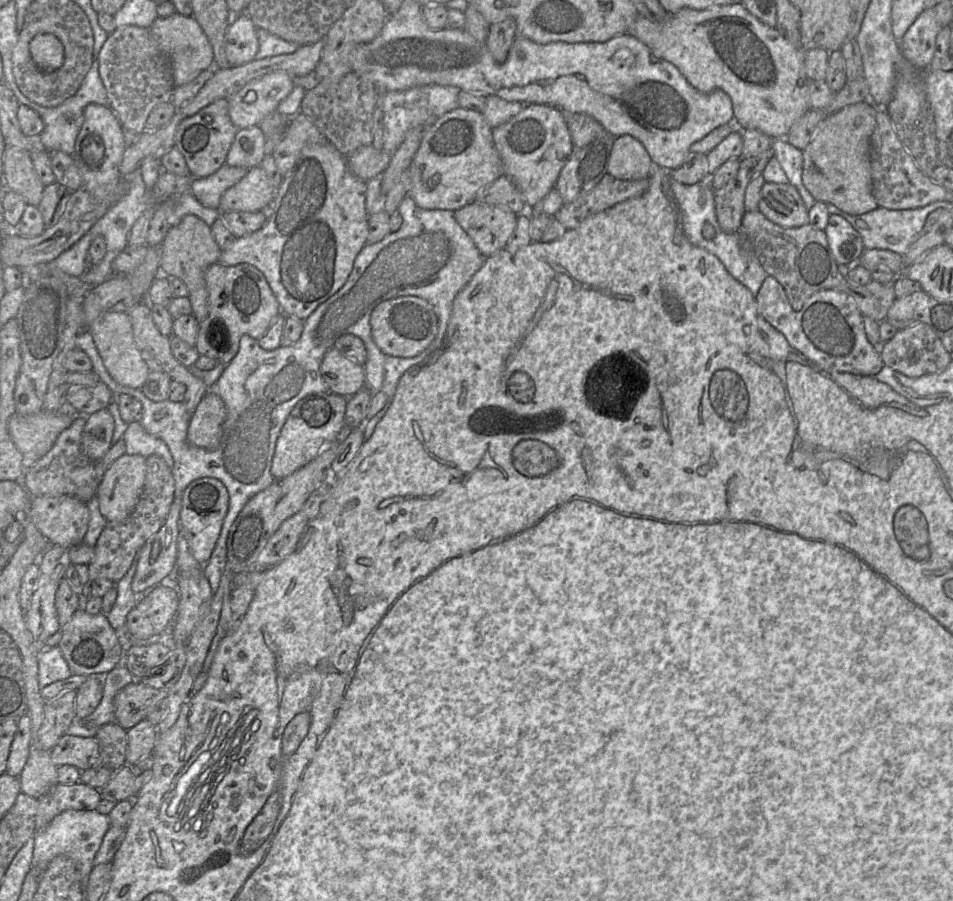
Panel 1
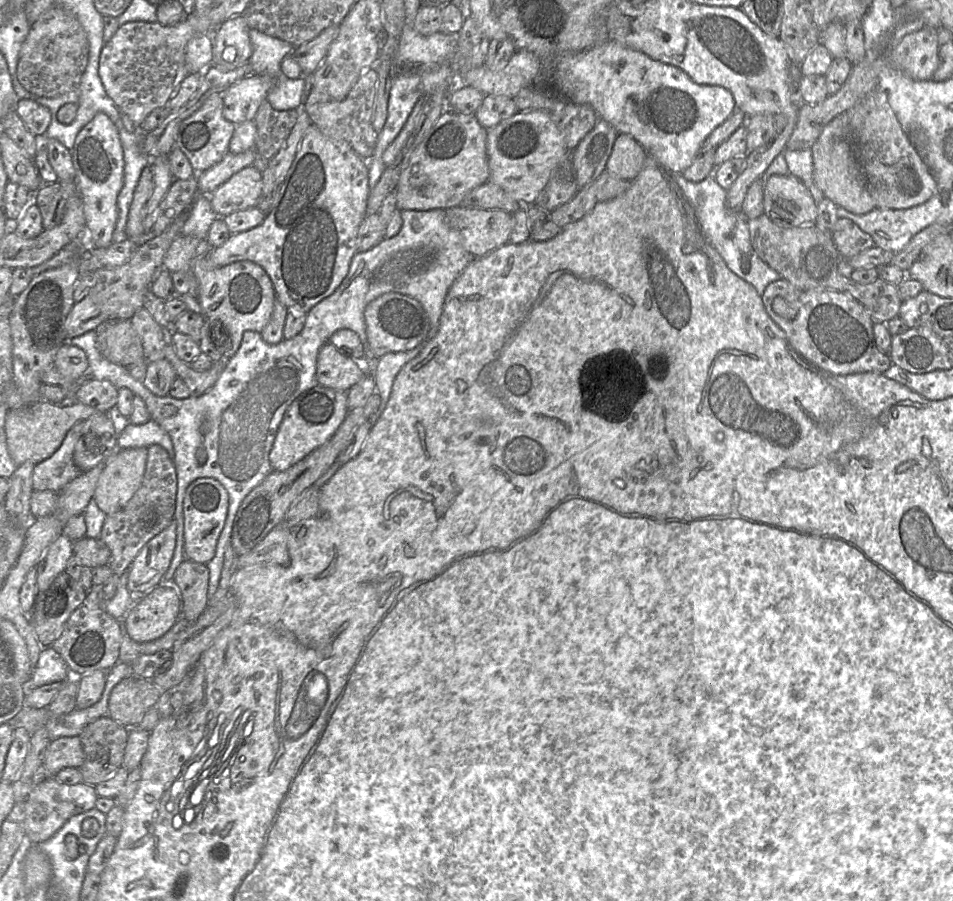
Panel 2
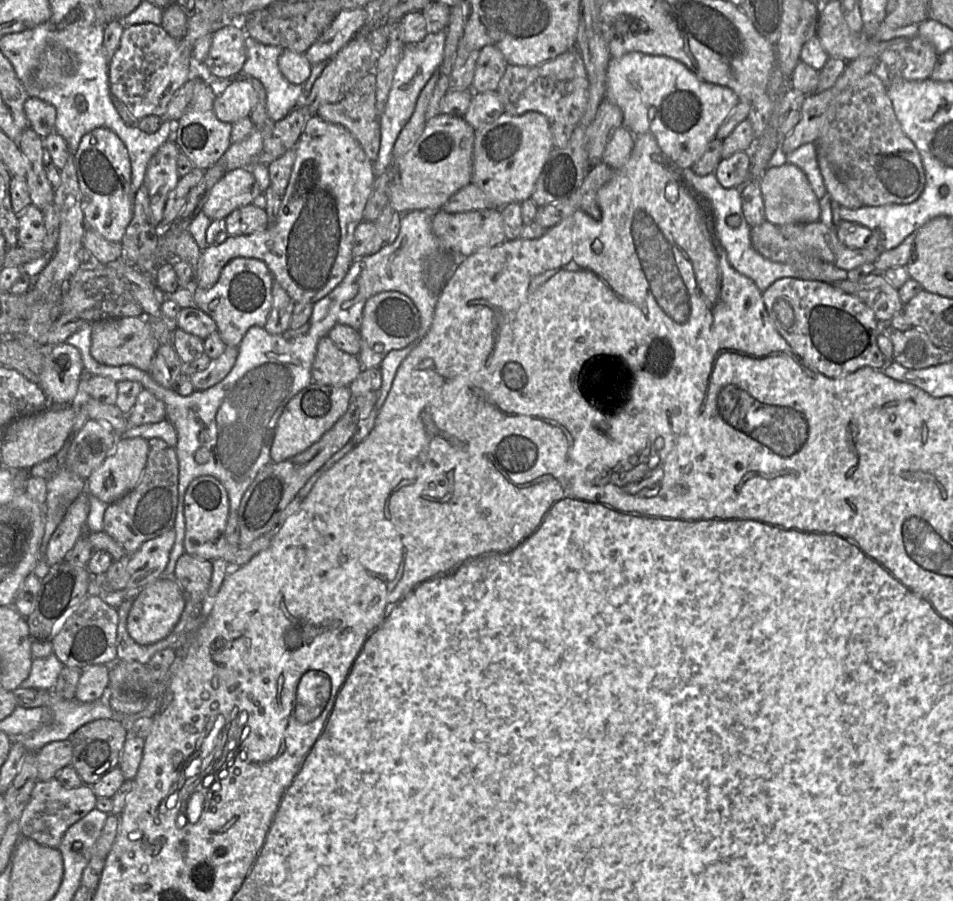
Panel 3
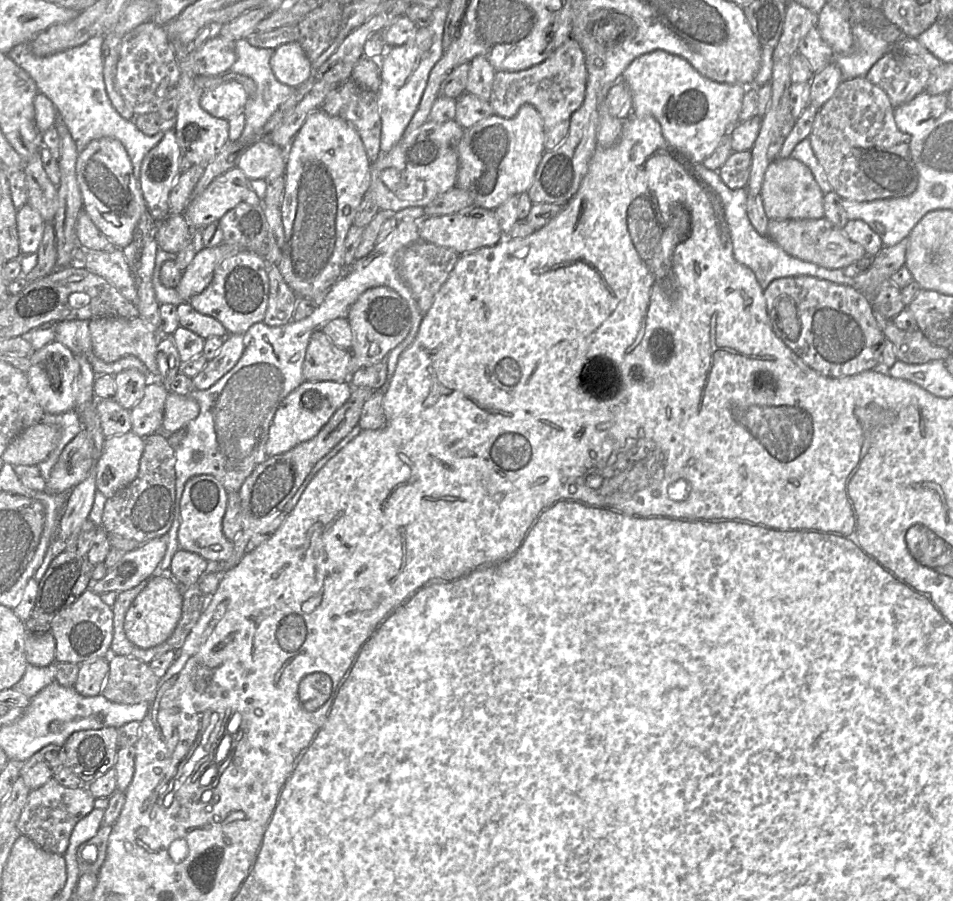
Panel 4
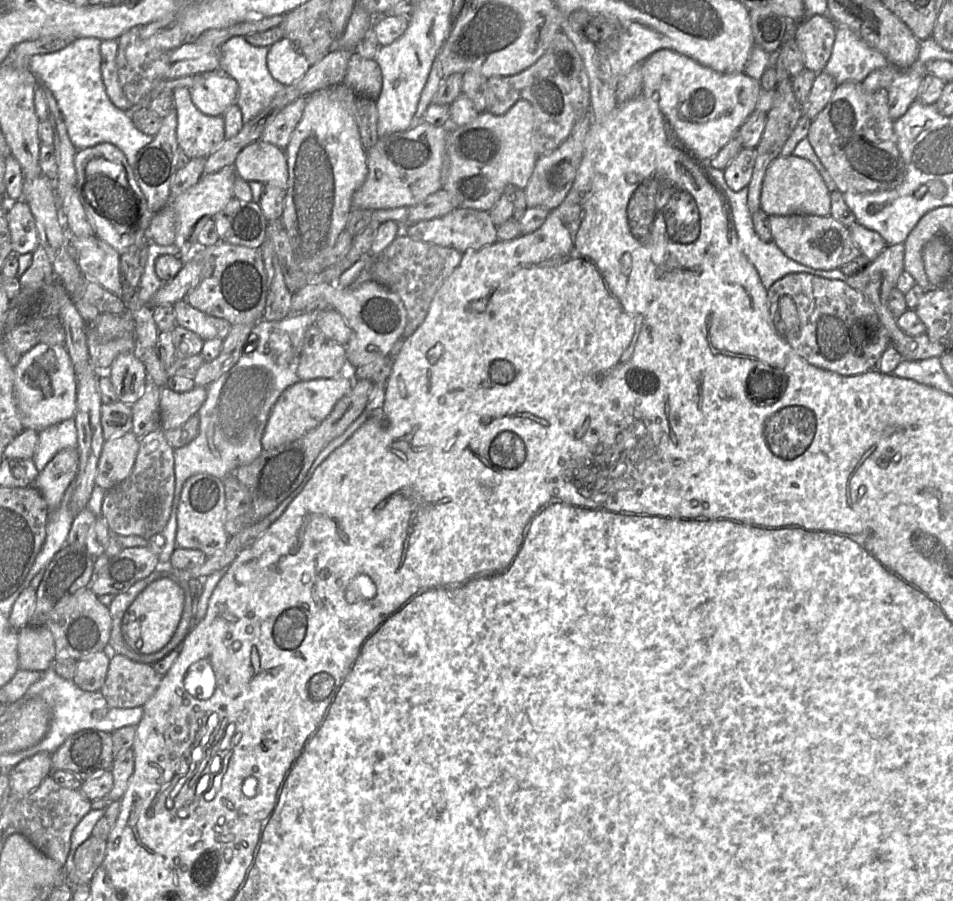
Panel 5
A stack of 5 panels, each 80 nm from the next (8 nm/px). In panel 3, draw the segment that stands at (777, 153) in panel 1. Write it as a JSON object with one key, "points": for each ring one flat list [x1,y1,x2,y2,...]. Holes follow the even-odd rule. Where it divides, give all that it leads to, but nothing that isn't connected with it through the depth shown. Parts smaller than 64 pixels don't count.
{"points":[[815,143,803,144,786,155,787,162,799,167,806,175,814,193,820,200,827,189,818,165,818,155]]}

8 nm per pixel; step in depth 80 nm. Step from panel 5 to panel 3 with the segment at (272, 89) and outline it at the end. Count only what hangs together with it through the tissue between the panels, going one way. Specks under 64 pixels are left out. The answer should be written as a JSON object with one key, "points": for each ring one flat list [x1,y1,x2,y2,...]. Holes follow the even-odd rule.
{"points":[[252,37,245,38,247,59,241,75,257,79,265,89,269,117,280,120,302,101,303,86,290,83,281,73,278,58,283,48,264,45],[254,128,241,142,230,143,229,148,222,156,225,171,250,167,262,153,262,142,261,133]]}

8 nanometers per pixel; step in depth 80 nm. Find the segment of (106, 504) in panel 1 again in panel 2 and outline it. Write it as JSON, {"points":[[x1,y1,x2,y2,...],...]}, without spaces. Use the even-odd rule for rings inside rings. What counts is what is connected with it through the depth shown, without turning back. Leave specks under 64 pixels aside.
{"points":[[148,448,117,449,107,460,97,481,94,500,106,515,122,509,139,489]]}

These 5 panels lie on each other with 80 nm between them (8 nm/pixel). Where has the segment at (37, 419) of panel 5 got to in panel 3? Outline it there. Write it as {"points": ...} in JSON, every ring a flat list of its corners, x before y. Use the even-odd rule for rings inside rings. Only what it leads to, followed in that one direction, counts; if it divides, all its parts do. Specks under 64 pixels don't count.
{"points":[[68,343,56,344,45,351,39,386,50,406,68,406,84,375,80,351]]}

